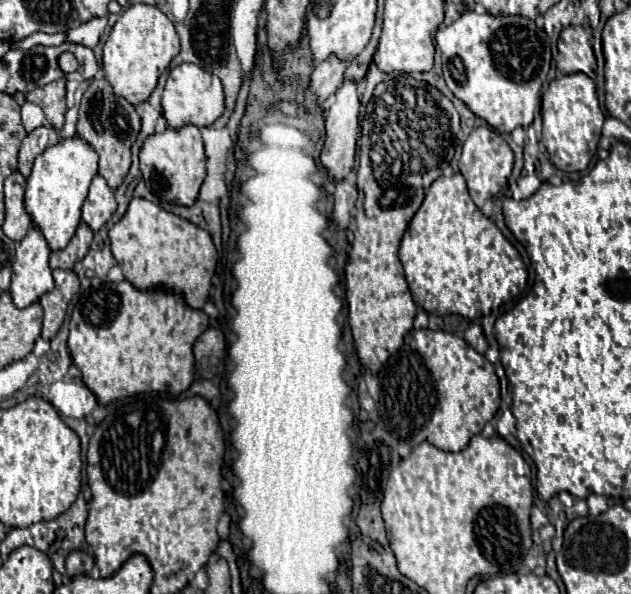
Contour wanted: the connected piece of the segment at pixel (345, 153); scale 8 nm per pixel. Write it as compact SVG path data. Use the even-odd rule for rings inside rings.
M344 80L344 84L336 90L334 102L326 116L326 142L322 150L322 164L328 170L328 176L336 182L350 174L354 166L354 152L356 152L356 140L358 140L358 112L360 112L360 96L358 96L358 84L354 80Z

